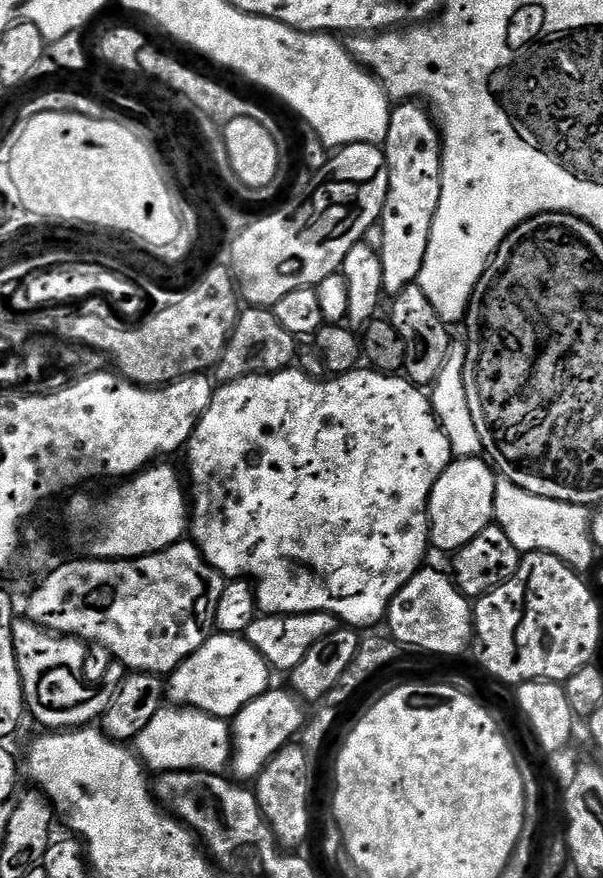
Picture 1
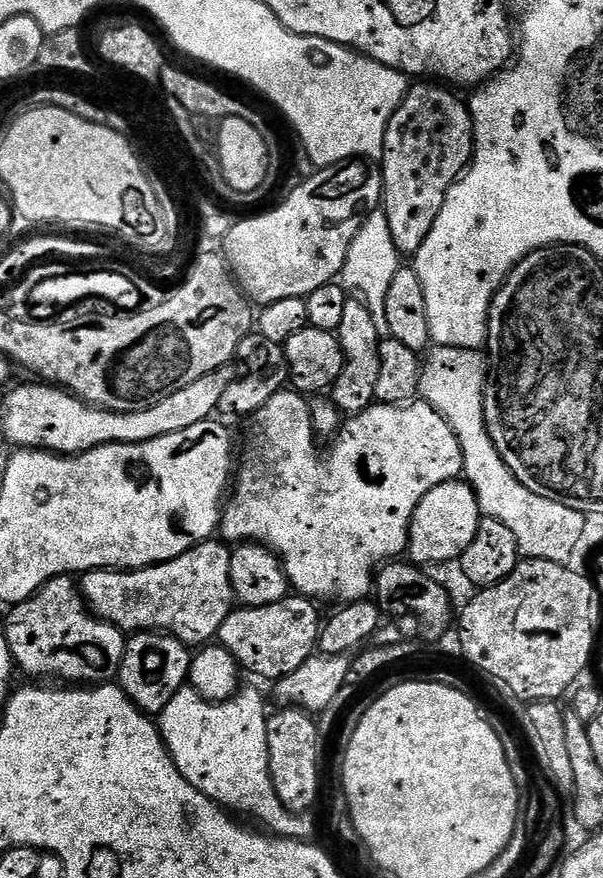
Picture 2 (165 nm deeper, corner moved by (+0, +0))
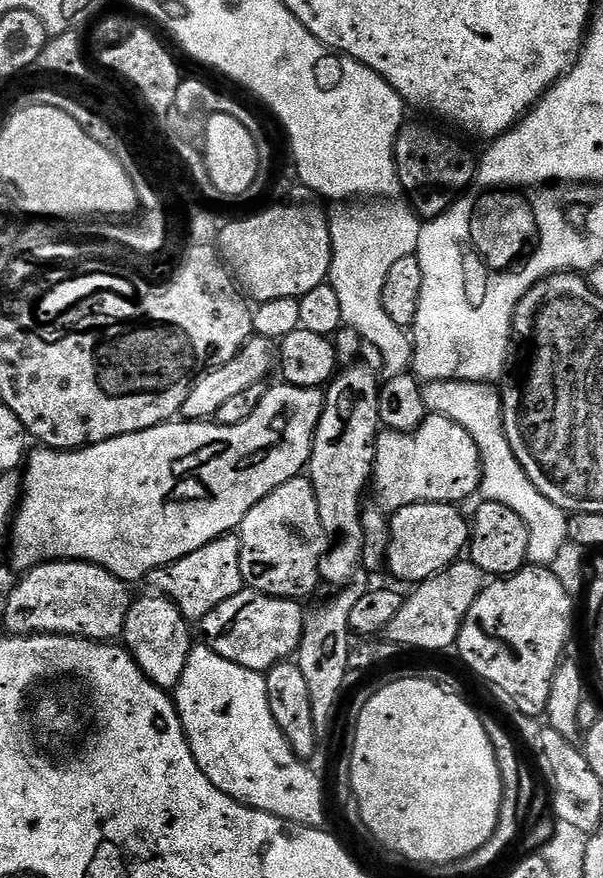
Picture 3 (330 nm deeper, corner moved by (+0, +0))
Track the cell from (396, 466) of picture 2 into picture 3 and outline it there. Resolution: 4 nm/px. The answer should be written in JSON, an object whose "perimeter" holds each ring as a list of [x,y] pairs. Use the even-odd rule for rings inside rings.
{"perimeter":[[[429,414],[425,416],[418,428],[412,432],[390,432],[381,431],[376,437],[376,463],[374,465],[374,488],[376,484],[376,500],[381,509],[387,510],[389,513],[396,513],[400,508],[405,508],[411,504],[427,504],[429,502],[439,501],[441,498],[456,498],[452,496],[476,496],[480,491],[480,479],[484,476],[484,467],[480,461],[478,454],[478,446],[474,446],[474,438],[470,438],[470,434],[466,434],[466,430],[462,430],[462,426],[458,426],[458,422],[450,422],[450,418]]]}

